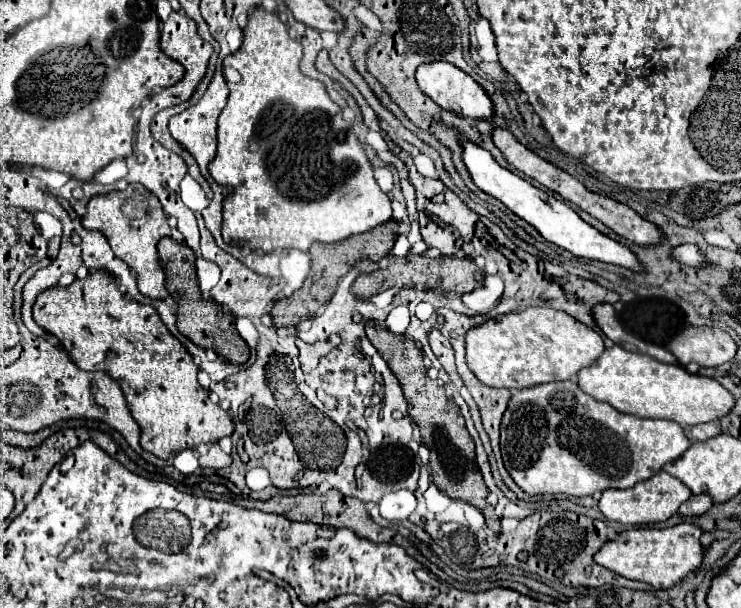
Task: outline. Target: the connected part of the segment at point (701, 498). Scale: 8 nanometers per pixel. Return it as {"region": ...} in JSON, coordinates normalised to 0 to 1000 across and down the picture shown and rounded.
{"region":[[[934,814],[923,831],[915,837],[920,847],[947,847],[961,834],[961,821],[955,814]]]}

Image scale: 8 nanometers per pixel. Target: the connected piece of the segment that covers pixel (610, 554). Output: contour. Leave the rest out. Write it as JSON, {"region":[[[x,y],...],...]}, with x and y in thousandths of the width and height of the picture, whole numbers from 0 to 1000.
{"region":[[[934,860],[893,870],[845,870],[834,877],[831,887],[815,893],[802,913],[802,923],[845,952],[869,956],[883,969],[901,969],[920,956],[926,942],[934,942],[945,933],[950,910],[945,880],[947,873]]]}

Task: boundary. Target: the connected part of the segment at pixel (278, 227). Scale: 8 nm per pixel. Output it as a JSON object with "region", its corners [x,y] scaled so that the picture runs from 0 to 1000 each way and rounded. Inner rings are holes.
{"region":[[[343,15],[335,28],[335,41],[329,44],[329,64],[327,64],[327,77],[308,90],[302,97],[302,110],[316,110],[324,123],[327,133],[324,137],[308,137],[310,143],[310,160],[308,160],[308,173],[300,179],[297,192],[294,192],[294,248],[291,258],[283,265],[281,278],[283,288],[291,301],[308,308],[308,321],[302,327],[302,370],[300,370],[300,390],[305,400],[310,403],[321,403],[321,406],[337,406],[340,413],[356,413],[356,416],[367,416],[370,410],[405,410],[405,413],[416,413],[421,400],[432,396],[432,400],[453,400],[462,393],[470,393],[475,387],[499,380],[516,367],[521,367],[529,354],[526,334],[529,327],[516,317],[516,311],[510,308],[502,275],[497,268],[497,258],[486,238],[486,232],[480,229],[478,215],[472,212],[472,206],[462,196],[462,179],[443,160],[440,146],[435,137],[426,137],[424,130],[416,130],[408,123],[408,117],[402,113],[405,104],[405,71],[399,71],[399,64],[394,64],[389,58],[386,41],[375,31],[372,21],[362,21],[356,15]],[[345,229],[348,232],[348,248],[337,252],[335,248],[335,232]]]}

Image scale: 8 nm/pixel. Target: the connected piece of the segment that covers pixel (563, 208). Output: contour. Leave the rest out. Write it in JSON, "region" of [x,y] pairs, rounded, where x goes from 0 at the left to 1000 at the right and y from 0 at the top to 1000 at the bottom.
{"region":[[[618,222],[618,235],[623,242],[623,268],[632,278],[640,304],[645,311],[650,311],[653,317],[659,317],[661,324],[672,327],[694,354],[699,354],[702,360],[715,367],[737,396],[769,413],[777,423],[791,423],[791,426],[802,426],[802,429],[812,429],[812,433],[826,433],[826,436],[845,439],[845,442],[850,442],[856,449],[869,449],[866,433],[858,426],[858,419],[853,419],[853,413],[848,406],[842,406],[834,396],[812,387],[807,377],[802,377],[799,370],[785,363],[764,334],[758,334],[758,331],[753,331],[753,327],[748,327],[742,321],[740,321],[740,331],[737,331],[737,317],[734,314],[723,311],[718,301],[707,298],[704,291],[694,288],[691,281],[675,275],[656,245],[650,245],[642,235],[637,235],[626,222]]]}

